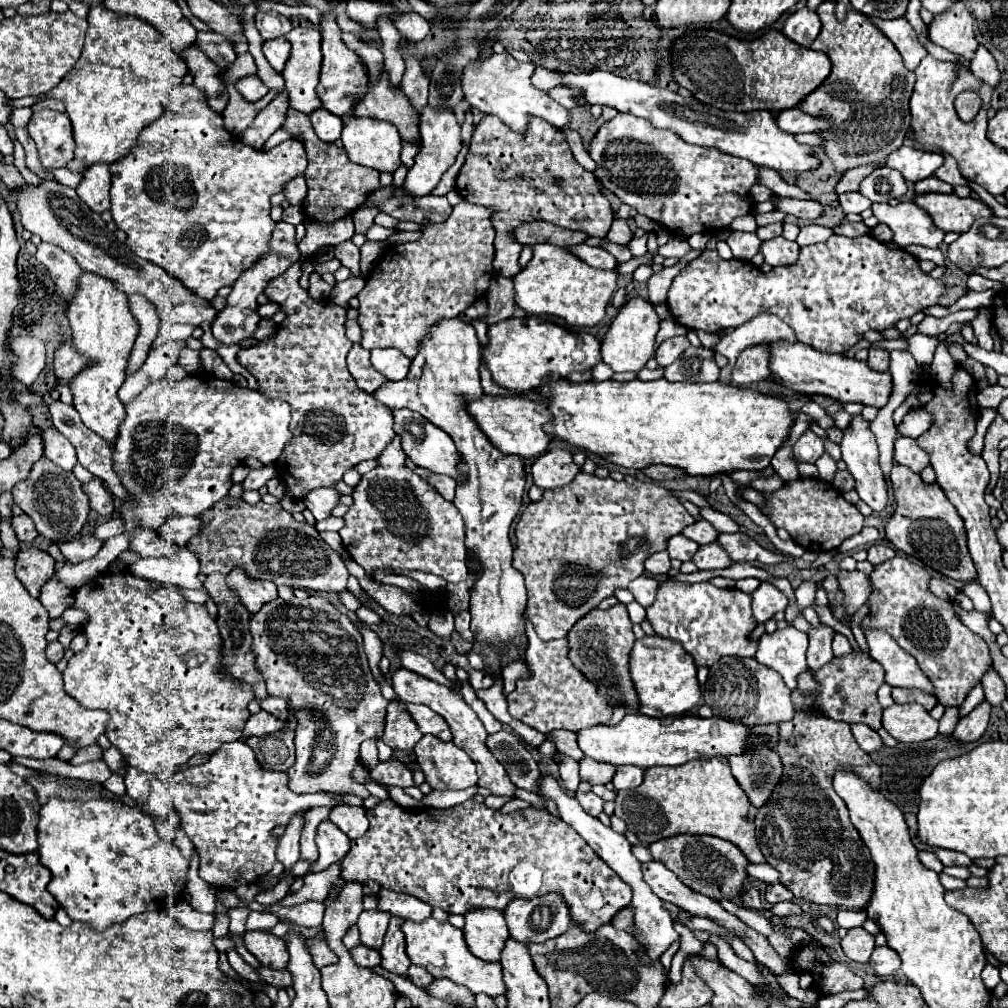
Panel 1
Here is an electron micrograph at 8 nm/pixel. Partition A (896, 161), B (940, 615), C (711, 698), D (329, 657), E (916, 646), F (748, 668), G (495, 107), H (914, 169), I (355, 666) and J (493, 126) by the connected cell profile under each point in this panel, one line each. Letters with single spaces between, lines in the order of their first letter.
A H
B E
C F
D I
G
J

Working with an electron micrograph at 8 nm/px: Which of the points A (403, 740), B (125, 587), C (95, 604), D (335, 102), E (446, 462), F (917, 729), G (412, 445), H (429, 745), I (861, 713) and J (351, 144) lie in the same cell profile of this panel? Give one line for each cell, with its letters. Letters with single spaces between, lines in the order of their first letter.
A
B C
D
E G
F
H
I
J

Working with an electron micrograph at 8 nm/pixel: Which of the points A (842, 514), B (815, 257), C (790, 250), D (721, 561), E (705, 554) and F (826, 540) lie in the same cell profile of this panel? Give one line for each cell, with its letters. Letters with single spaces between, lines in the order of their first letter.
A F
B
C
D E

